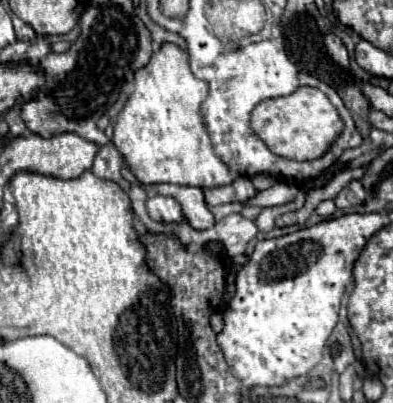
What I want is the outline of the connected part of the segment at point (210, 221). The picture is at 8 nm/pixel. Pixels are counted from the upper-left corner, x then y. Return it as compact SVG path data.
M142 185L148 195L158 193L158 195L172 195L180 205L182 211L186 213L188 223L194 229L210 229L214 225L214 215L208 211L206 203L204 203L204 193L198 187L182 187L182 185Z

